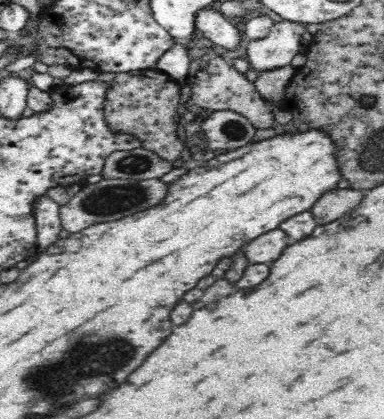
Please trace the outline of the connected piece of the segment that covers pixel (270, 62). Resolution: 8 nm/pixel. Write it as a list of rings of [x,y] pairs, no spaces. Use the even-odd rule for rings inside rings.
[[[281,20],[274,23],[265,38],[251,40],[247,46],[248,64],[257,74],[273,72],[275,69],[283,69],[291,64],[293,56],[301,50],[301,35],[306,30],[305,25],[293,24],[293,22]]]

